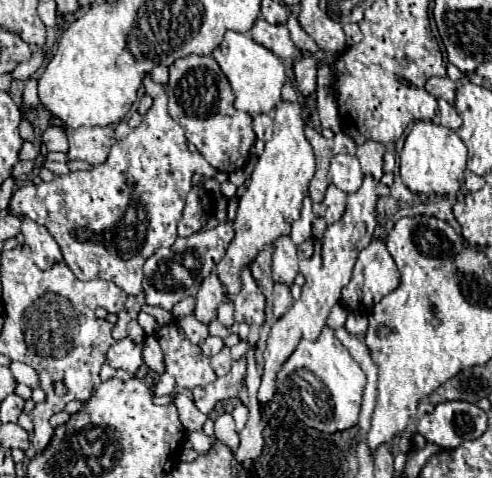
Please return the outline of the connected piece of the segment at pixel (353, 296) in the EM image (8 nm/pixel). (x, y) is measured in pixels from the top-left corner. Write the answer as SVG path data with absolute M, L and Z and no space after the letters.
M372 242L356 260L352 280L342 288L342 300L348 310L368 314L376 302L398 286L398 270L384 242Z

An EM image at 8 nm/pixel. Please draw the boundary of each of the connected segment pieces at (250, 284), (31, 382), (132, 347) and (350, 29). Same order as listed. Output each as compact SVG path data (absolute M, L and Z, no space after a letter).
M242 268L242 290L238 294L232 296L234 300L234 320L246 322L246 324L256 324L262 326L264 324L264 306L266 306L266 298L262 294L262 290L258 288L256 280L252 278L250 268Z
M12 362L10 370L17 383L26 384L32 390L39 387L38 374L32 367L22 364L22 362Z
M122 338L110 348L108 362L114 368L122 368L122 370L134 374L144 362L142 360L142 348L144 348L144 344L138 344L132 338Z
M344 24L344 34L346 34L348 46L354 46L362 40L362 32L360 32L358 24Z

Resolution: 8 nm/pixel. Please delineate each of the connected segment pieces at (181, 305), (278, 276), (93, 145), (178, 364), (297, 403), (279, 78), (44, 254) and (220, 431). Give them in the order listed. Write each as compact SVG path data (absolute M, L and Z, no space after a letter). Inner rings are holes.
M184 298L184 300L180 300L174 308L172 308L172 314L174 314L174 318L180 318L182 314L192 314L194 312L194 298Z
M282 236L274 242L272 260L274 260L272 262L274 282L292 284L298 274L298 256L296 256L296 244L290 240L290 236Z
M110 126L66 128L66 136L70 142L68 156L72 160L84 160L88 164L104 162L108 158L110 146L116 142L114 130Z
M176 324L162 326L156 336L164 352L168 374L172 374L174 378L184 378L184 388L206 386L216 380L216 372L212 370L210 360L198 346L184 338L182 330L178 330Z
M324 326L318 340L300 340L296 350L282 364L278 378L276 378L278 394L284 394L284 400L294 410L298 420L302 420L310 428L316 428L328 434L346 430L358 422L360 398L362 398L364 386L366 386L366 374L362 372L358 362L350 356L350 352L342 346L342 342L336 338L334 330L328 326ZM298 368L310 370L320 380L318 382L320 388L310 390L308 382L284 382Z
M228 30L224 34L224 42L220 44L220 48L212 52L212 58L220 64L222 72L226 74L226 78L234 90L234 96L236 96L234 106L238 110L244 110L250 116L262 114L262 112L268 114L274 110L276 102L280 102L280 90L286 80L284 64L274 52L270 52L262 44L254 42L248 34Z
M24 216L22 218L22 234L24 234L24 242L30 246L32 258L40 270L46 270L54 262L62 260L62 254L60 254L56 240L42 224L36 224L34 220Z
M224 412L222 416L216 418L216 432L214 432L214 436L220 442L224 442L232 452L236 452L236 448L240 444L240 436L236 432L236 426L234 426L234 420L232 420L230 414Z

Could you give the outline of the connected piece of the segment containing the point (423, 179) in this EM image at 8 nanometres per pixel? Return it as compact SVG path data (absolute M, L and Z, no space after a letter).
M420 120L412 126L410 134L406 136L406 144L400 154L400 174L404 184L418 194L456 194L464 182L464 170L466 170L468 150L460 136L434 122Z

